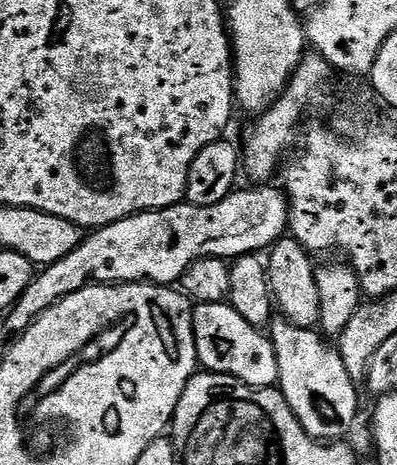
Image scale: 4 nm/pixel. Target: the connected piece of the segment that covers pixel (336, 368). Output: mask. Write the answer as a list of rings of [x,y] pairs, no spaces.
[[[285,317],[275,318],[268,334],[276,349],[277,386],[300,425],[319,441],[346,437],[358,419],[359,388],[348,375],[337,346],[330,344],[329,347],[326,344],[329,342],[314,327],[301,327]]]

